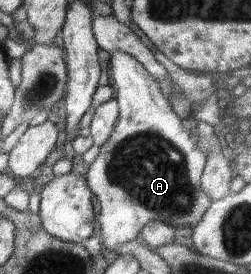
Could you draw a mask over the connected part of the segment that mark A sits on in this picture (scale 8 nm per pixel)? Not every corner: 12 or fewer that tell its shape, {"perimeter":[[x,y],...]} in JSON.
{"perimeter":[[110,55],[119,116],[82,172],[104,248],[158,220],[196,227],[211,199],[158,82]]}

